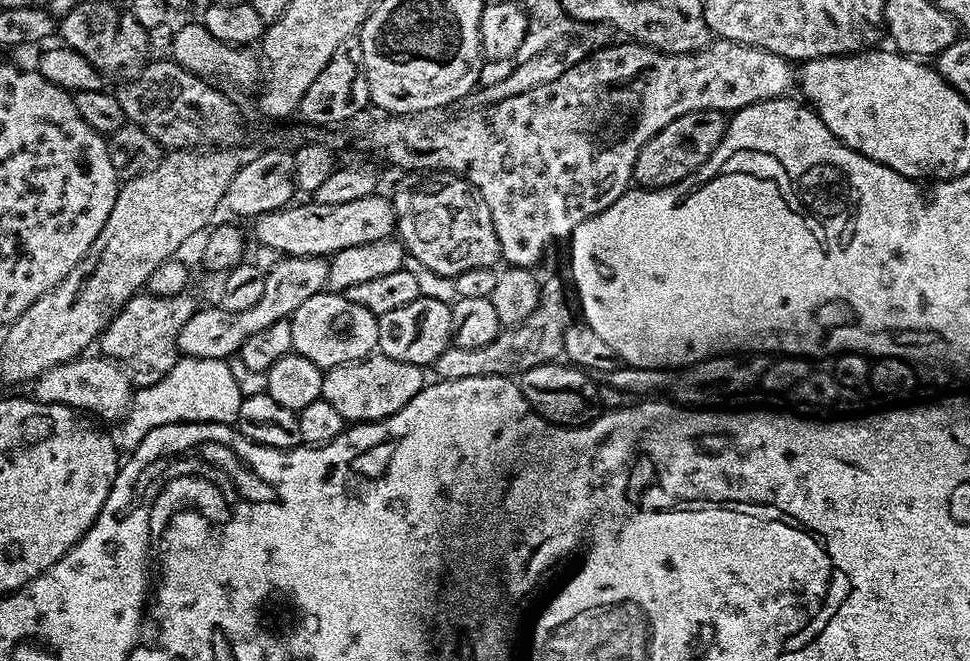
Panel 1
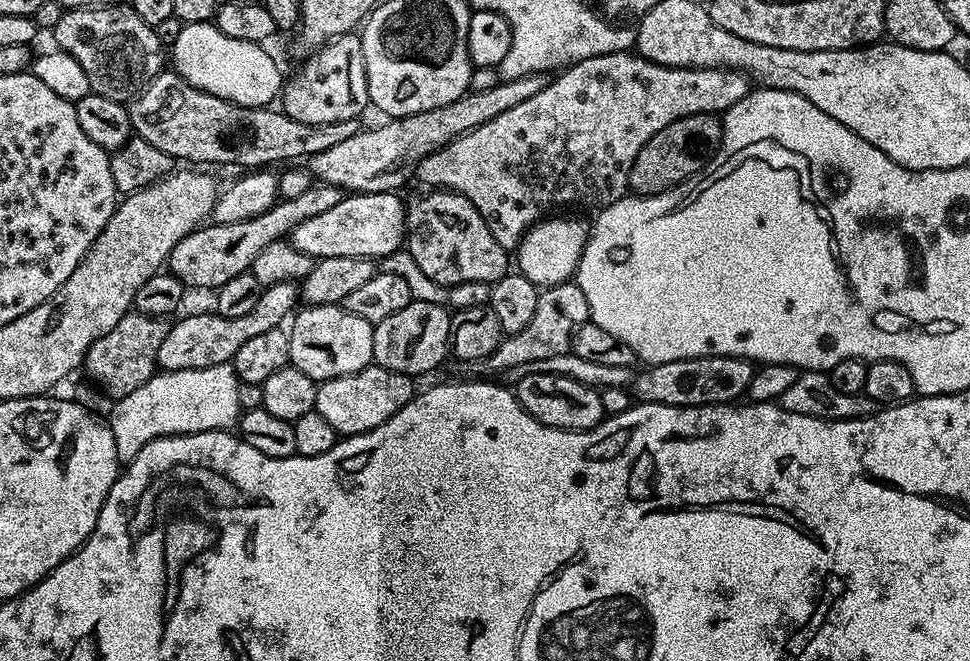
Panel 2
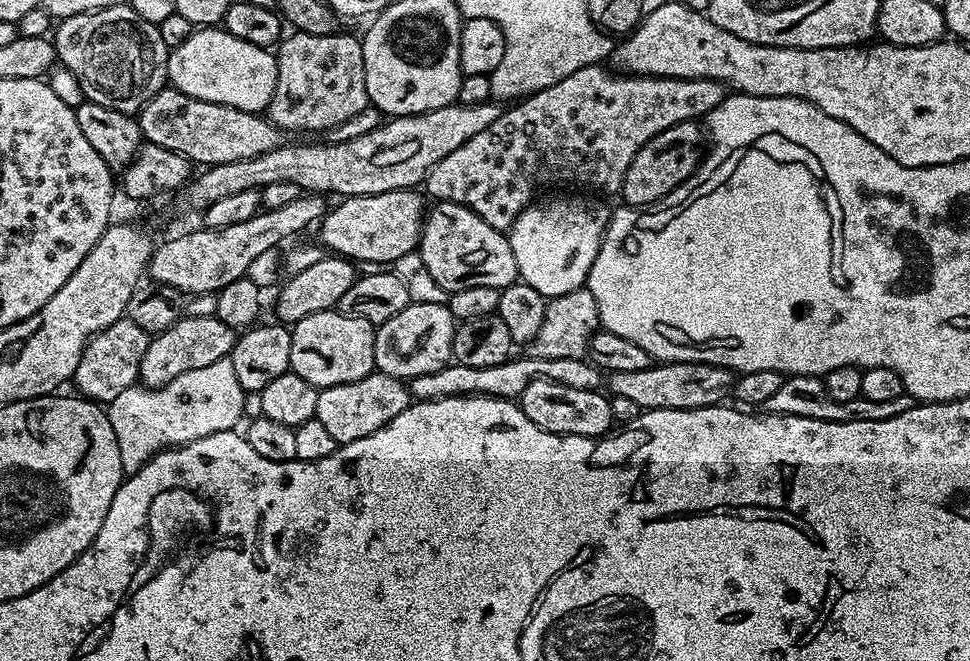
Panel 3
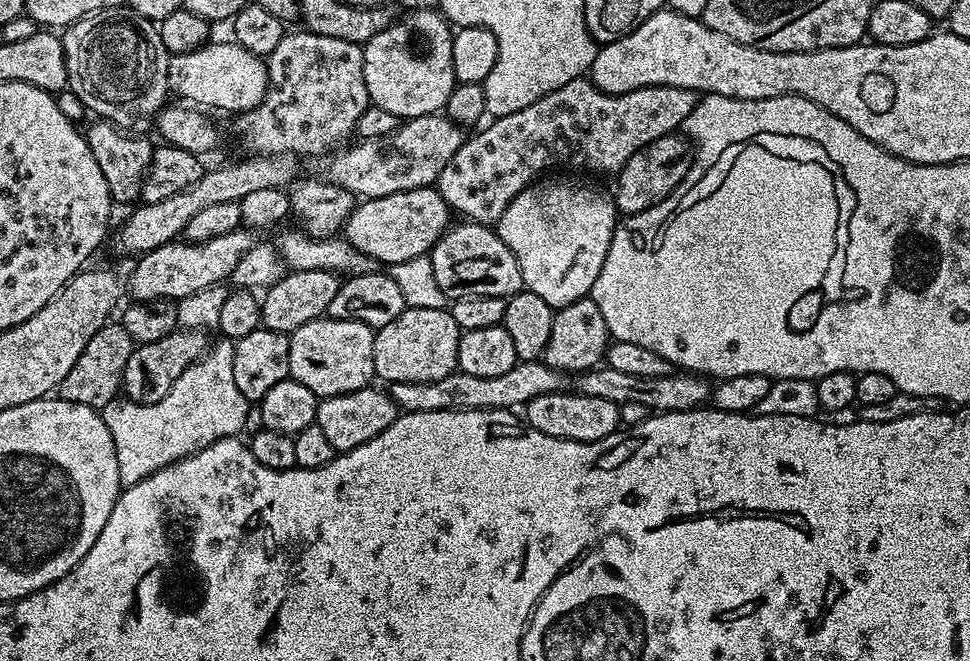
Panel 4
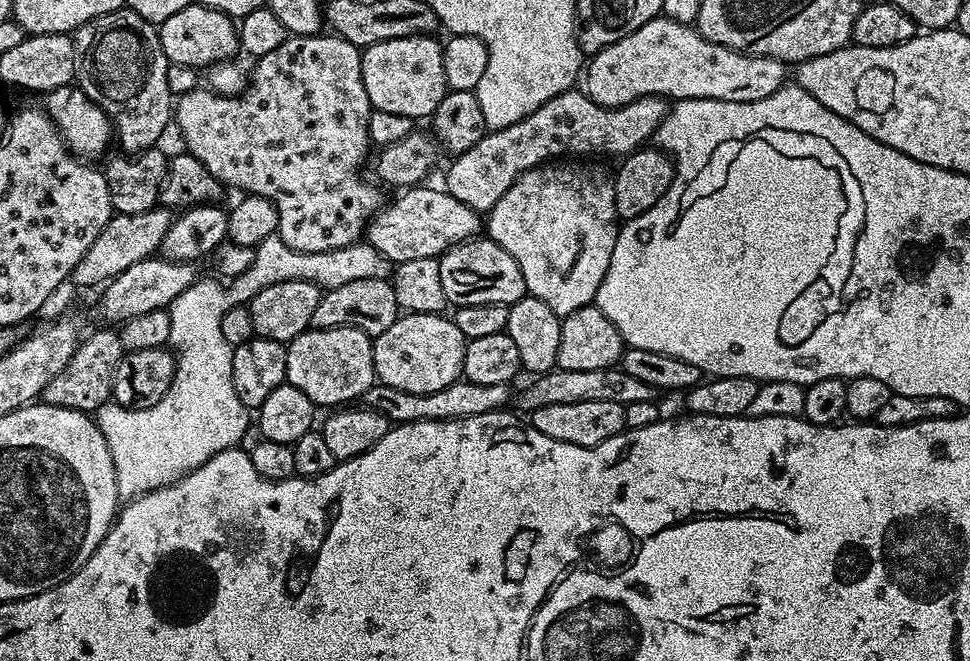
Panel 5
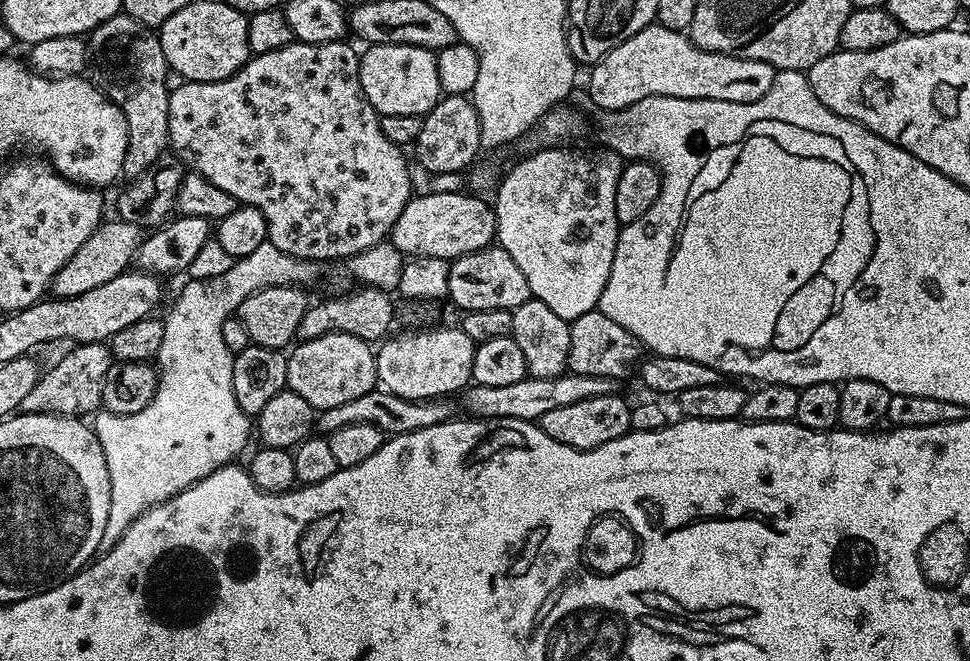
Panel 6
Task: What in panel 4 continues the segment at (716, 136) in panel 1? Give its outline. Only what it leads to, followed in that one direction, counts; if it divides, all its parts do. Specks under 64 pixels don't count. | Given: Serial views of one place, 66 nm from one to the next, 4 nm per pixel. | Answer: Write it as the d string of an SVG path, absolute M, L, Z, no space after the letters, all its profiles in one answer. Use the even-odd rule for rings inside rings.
M680 134L654 138L654 142L642 146L642 150L630 154L628 161L614 176L614 180L616 180L614 201L617 213L640 212L644 208L665 200L680 185L682 178L686 178L692 165L692 154L693 149L690 147L689 141Z

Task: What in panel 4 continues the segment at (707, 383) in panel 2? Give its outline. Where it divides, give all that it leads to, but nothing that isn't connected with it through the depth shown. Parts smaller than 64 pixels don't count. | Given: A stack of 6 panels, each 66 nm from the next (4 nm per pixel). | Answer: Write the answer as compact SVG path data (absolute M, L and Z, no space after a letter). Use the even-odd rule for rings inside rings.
M607 366L589 368L575 377L575 391L590 398L606 398L606 402L622 404L638 402L649 408L652 414L662 412L689 412L692 408L707 405L710 400L710 384L703 375L687 370L674 370L662 378L638 378L634 374L621 374Z

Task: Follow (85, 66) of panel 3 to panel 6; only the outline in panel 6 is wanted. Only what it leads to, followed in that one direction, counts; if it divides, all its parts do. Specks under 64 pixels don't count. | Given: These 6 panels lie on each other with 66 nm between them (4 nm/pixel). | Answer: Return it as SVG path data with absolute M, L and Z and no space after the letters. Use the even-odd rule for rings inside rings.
M121 14L102 22L90 34L91 79L97 88L112 100L126 118L128 126L128 146L124 159L125 177L141 176L160 156L169 151L168 127L170 126L170 102L166 88L166 76L170 71L166 58L162 54L159 35L153 29L138 22L133 16Z

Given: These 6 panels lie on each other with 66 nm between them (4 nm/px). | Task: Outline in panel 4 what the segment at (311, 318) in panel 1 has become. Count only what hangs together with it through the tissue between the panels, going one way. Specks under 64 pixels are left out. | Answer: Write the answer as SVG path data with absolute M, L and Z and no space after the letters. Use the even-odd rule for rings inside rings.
M321 318L298 326L288 337L290 362L288 374L291 379L302 382L317 398L350 394L373 383L374 338L376 333L370 326L353 320L330 320Z

